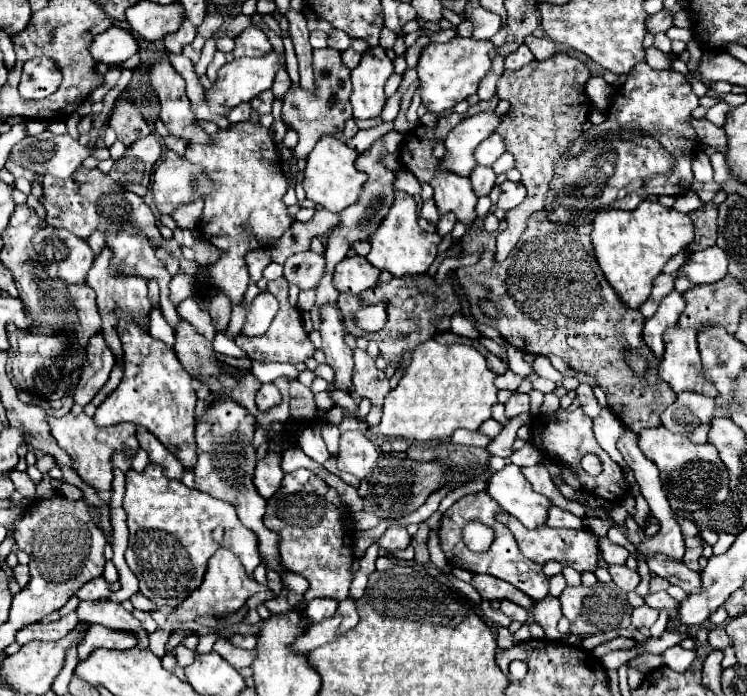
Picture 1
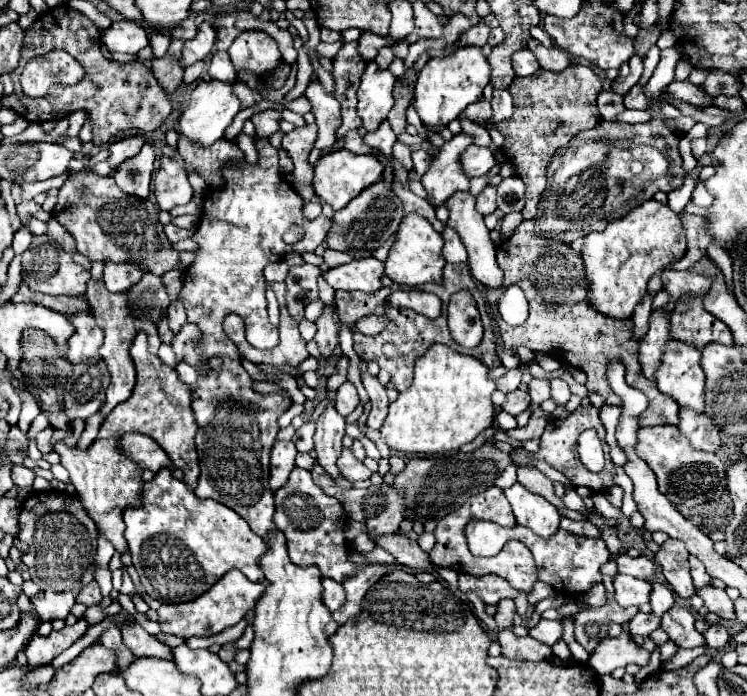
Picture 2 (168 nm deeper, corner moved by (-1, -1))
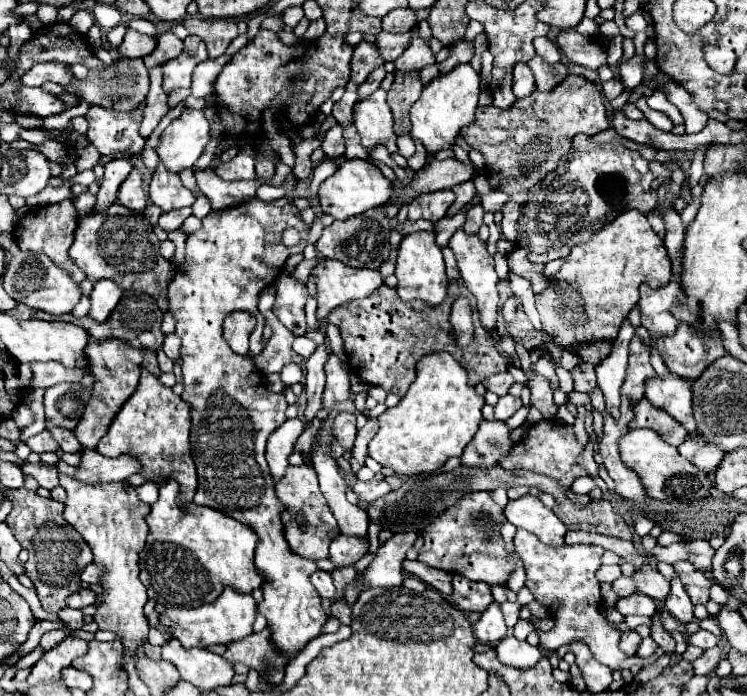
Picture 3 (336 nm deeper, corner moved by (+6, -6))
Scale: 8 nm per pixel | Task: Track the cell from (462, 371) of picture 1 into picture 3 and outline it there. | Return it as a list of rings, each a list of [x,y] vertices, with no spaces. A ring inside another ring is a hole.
[[[450,353],[426,355],[424,359],[420,359],[420,363],[416,363],[416,379],[410,385],[408,393],[402,397],[402,401],[396,407],[386,409],[378,417],[380,427],[368,445],[368,455],[380,465],[390,467],[398,475],[418,475],[424,471],[436,471],[446,463],[446,459],[460,457],[464,447],[472,441],[482,423],[482,405],[484,397],[476,395],[474,387],[468,383],[468,371],[464,371],[464,367],[460,367],[460,363],[456,363]]]

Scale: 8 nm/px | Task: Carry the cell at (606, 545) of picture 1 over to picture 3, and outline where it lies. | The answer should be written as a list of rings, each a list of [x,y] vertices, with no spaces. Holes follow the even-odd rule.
[[[642,565],[630,577],[624,577],[624,575],[618,577],[612,583],[612,587],[620,597],[626,597],[632,593],[644,593],[648,597],[654,597],[656,601],[664,601],[670,591],[670,583],[652,565]]]

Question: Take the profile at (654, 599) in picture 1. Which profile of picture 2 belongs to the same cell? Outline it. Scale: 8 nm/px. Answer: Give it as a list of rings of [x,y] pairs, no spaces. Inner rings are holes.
[[[675,604],[667,614],[663,614],[661,628],[679,648],[697,648],[705,646],[705,638],[695,630],[695,618],[687,606]]]

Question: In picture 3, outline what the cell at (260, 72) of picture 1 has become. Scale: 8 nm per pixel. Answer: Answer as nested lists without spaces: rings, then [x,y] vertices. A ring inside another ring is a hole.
[[[186,107],[178,119],[174,119],[160,137],[156,153],[160,161],[174,173],[186,167],[194,167],[200,159],[206,143],[210,141],[210,121],[204,111]]]

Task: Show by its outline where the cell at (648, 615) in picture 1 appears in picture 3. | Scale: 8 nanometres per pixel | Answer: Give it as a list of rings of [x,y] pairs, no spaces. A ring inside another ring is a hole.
[[[626,631],[626,633],[622,633],[620,649],[622,649],[624,653],[628,653],[628,655],[634,655],[636,649],[638,649],[638,645],[640,645],[640,639],[642,639],[642,637],[640,637],[636,631]]]

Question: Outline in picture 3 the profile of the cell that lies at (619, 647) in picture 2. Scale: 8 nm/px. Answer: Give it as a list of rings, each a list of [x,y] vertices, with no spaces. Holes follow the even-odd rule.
[[[524,529],[516,531],[514,549],[524,561],[526,587],[534,593],[538,603],[544,603],[546,607],[550,607],[550,613],[556,621],[552,632],[537,632],[539,644],[556,651],[576,639],[584,641],[594,653],[596,661],[616,671],[628,655],[624,655],[624,651],[620,651],[618,647],[620,631],[616,631],[598,611],[602,605],[602,597],[600,597],[600,585],[594,573],[602,565],[600,557],[604,549],[598,545],[566,545],[566,543],[560,547],[550,547],[540,543],[536,535]]]

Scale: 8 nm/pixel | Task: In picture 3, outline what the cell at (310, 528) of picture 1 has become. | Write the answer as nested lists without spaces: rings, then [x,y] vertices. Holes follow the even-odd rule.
[[[300,465],[300,467],[288,467],[286,475],[276,483],[276,497],[284,503],[282,511],[282,523],[284,523],[284,537],[290,549],[312,561],[320,561],[328,557],[328,547],[332,539],[338,537],[338,523],[324,499],[324,495],[318,489],[318,479],[312,467]]]

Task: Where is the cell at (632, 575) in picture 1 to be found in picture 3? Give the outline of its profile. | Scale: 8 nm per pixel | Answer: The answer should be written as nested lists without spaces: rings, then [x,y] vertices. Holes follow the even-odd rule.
[[[640,593],[620,597],[618,603],[616,603],[616,609],[622,615],[646,615],[646,617],[650,617],[656,611],[656,607],[658,605],[656,605],[654,599],[648,599],[646,595],[640,595]]]

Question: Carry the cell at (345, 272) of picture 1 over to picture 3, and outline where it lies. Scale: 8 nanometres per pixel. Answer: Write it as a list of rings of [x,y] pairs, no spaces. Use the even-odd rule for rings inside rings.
[[[320,259],[314,273],[318,275],[318,321],[324,321],[336,305],[344,305],[350,299],[368,297],[382,285],[380,271],[352,269],[332,259]]]

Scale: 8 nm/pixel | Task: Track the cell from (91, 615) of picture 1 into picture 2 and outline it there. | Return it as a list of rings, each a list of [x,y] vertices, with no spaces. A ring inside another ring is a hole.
[[[139,624],[131,628],[123,628],[123,642],[131,648],[131,652],[137,658],[163,658],[163,660],[173,660],[173,652],[169,646],[161,644],[155,640],[151,634],[147,634]]]

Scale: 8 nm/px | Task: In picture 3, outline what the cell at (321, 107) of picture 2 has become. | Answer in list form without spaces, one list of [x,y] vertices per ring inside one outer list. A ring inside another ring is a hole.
[[[334,125],[326,131],[326,135],[322,137],[322,151],[326,153],[326,157],[340,157],[344,155],[344,137],[342,137],[342,127]]]

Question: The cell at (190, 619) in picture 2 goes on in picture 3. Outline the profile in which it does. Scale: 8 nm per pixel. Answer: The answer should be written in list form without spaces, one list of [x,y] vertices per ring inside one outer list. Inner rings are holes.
[[[226,587],[220,597],[212,603],[194,607],[194,609],[166,609],[160,613],[160,623],[172,633],[172,639],[178,639],[184,649],[192,647],[210,647],[218,643],[230,643],[236,639],[242,639],[252,633],[252,623],[256,617],[256,605],[252,595],[240,595],[238,591],[232,591],[232,587]]]

